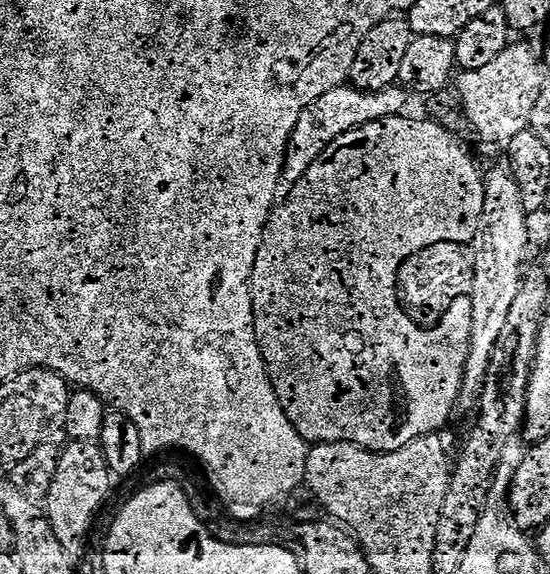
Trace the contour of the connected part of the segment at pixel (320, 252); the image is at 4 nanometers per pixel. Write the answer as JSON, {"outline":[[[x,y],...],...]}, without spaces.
{"outline":[[[376,122],[362,126],[327,147],[305,178],[290,190],[290,199],[286,203],[283,201],[270,215],[270,222],[266,226],[266,239],[258,243],[256,264],[250,277],[256,340],[262,358],[266,361],[266,373],[270,375],[272,388],[288,420],[308,444],[347,442],[362,450],[369,450],[371,454],[394,453],[409,446],[417,438],[447,429],[446,421],[453,416],[454,405],[457,404],[462,390],[464,391],[466,363],[470,360],[470,304],[458,306],[453,317],[449,317],[441,329],[432,326],[432,322],[424,324],[424,314],[416,314],[416,306],[406,306],[406,270],[410,266],[420,268],[420,264],[432,256],[430,252],[416,252],[416,256],[406,254],[414,254],[414,250],[430,246],[430,242],[454,242],[454,238],[470,238],[474,222],[484,222],[484,215],[487,213],[485,192],[479,185],[474,166],[471,165],[475,155],[466,151],[465,144],[458,137],[457,133],[450,133],[433,122]]]}

